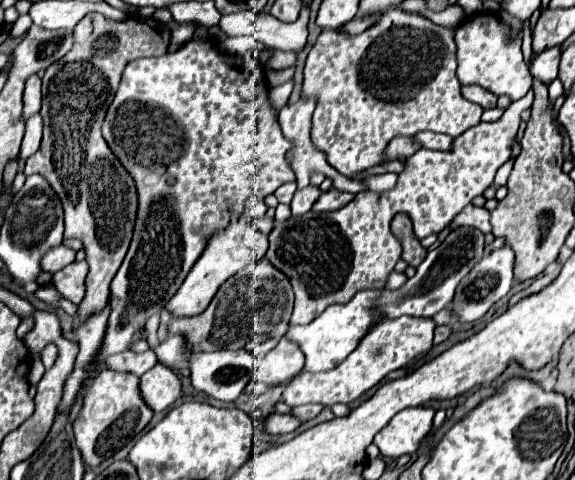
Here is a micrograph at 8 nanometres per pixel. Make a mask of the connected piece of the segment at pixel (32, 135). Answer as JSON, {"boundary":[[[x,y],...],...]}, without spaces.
{"boundary":[[[36,114],[26,122],[26,134],[24,134],[18,158],[28,160],[40,148],[40,140],[42,140],[42,118],[40,114]]]}

